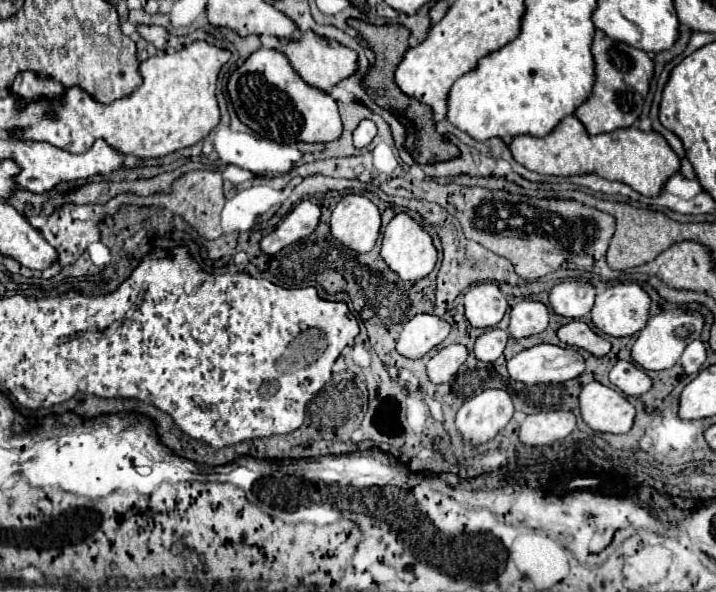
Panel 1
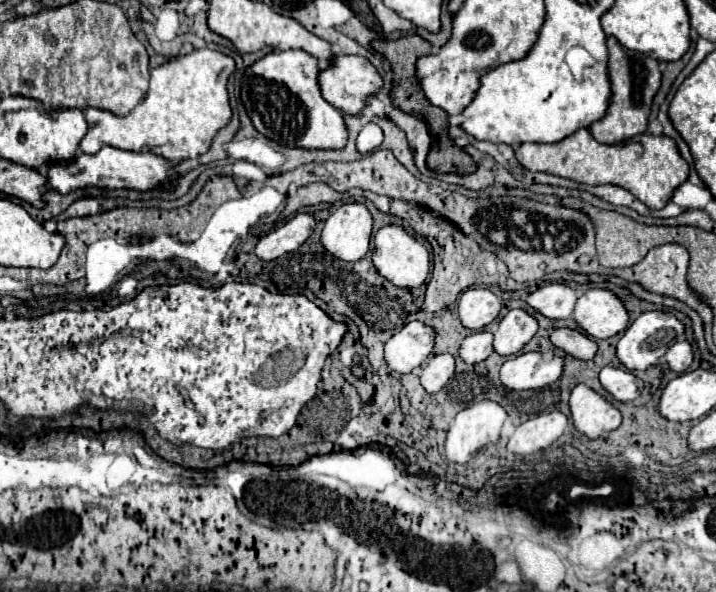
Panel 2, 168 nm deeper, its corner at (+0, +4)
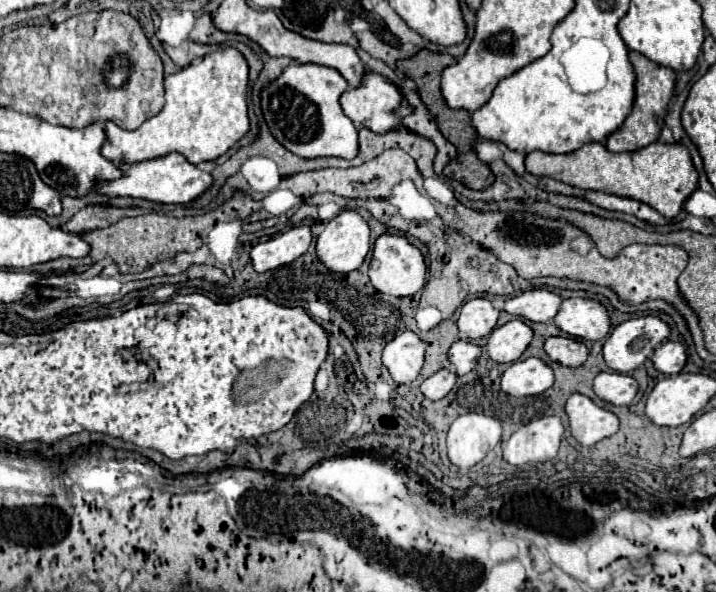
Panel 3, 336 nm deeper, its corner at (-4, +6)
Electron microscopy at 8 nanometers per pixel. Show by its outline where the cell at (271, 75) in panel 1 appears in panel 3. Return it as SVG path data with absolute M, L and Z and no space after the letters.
M291 63L283 75L269 83L261 93L261 107L265 121L273 137L291 153L303 159L317 157L343 157L353 159L359 151L357 129L353 121L341 109L341 95L349 89L347 81L337 69L313 65L313 63Z

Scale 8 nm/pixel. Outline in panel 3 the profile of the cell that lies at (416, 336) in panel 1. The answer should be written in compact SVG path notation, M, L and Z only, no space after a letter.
M405 331L385 345L381 363L395 383L411 385L421 371L423 355L423 341L413 331Z

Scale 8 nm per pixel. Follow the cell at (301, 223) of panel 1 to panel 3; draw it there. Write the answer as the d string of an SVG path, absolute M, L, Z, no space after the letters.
M299 225L289 229L287 233L275 235L265 243L259 243L251 249L253 269L257 273L265 273L283 265L293 263L301 257L311 245L311 229L307 225Z

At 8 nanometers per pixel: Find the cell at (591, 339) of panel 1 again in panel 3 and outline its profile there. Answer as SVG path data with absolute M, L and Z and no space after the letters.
M549 337L543 349L551 361L565 367L579 367L589 355L589 349L573 337Z

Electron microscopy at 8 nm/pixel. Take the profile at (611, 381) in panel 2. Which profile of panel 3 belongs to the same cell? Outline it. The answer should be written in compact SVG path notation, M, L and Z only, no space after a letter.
M599 373L593 379L595 395L611 405L629 405L637 393L639 385L633 377L623 373Z

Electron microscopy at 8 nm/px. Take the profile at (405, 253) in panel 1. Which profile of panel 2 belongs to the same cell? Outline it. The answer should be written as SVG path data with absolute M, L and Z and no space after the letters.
M385 225L375 235L375 251L373 251L373 265L377 271L399 287L419 287L425 277L429 275L429 251L423 243L411 237L401 225Z

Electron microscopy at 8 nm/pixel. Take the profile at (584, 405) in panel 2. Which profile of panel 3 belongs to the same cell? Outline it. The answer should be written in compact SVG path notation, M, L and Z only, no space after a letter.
M573 393L565 403L565 413L569 417L571 435L579 445L591 447L605 437L611 437L619 429L619 419L611 411L595 405L589 397Z

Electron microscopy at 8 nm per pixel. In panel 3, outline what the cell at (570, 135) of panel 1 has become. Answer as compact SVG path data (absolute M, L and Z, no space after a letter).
M659 141L641 149L637 161L633 153L611 153L601 143L589 143L565 155L533 151L525 157L525 165L527 171L537 177L551 177L579 189L609 191L611 195L617 197L629 197L647 203L667 219L679 215L685 199L689 199L689 195L697 189L697 179L699 179L685 145L681 143L667 145Z

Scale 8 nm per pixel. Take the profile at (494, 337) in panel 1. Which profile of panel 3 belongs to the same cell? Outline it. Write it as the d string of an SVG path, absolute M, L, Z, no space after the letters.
M455 341L447 357L449 357L449 363L453 365L455 375L465 375L475 367L477 359L481 357L481 347L473 345L471 341Z

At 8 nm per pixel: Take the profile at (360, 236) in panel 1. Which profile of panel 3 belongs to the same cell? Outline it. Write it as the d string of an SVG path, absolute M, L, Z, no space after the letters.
M343 211L317 237L317 257L333 273L351 273L369 253L369 227L357 211Z

